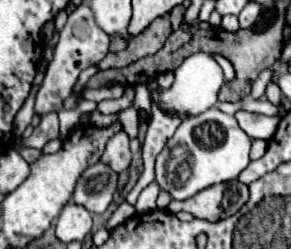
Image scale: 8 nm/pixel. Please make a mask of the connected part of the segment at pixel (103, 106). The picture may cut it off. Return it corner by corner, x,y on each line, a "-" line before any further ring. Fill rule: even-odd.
134,86
132,88
126,88
124,96
118,98
118,100
102,100
98,104
98,110
102,114
118,114
118,112
130,108
132,106
132,100
134,100

